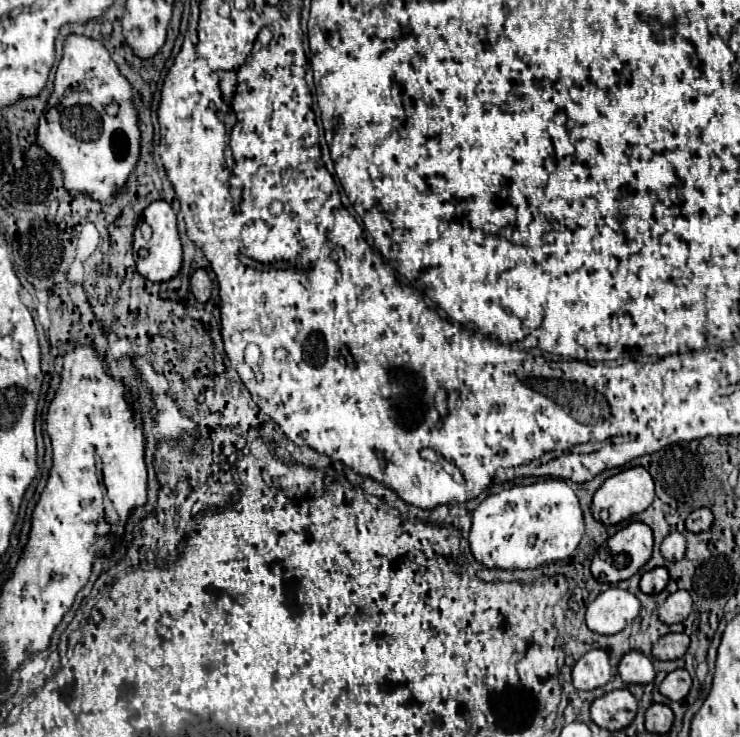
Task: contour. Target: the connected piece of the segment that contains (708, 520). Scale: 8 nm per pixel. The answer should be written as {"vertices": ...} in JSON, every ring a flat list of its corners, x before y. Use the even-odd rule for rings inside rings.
{"vertices":[[702,507,702,509,696,509,696,511,692,511,692,513,688,515,688,519,686,519,686,529,692,531,692,533,702,533,702,531,708,531,708,529,710,529,712,521,714,521,712,511,706,509,706,507]]}

